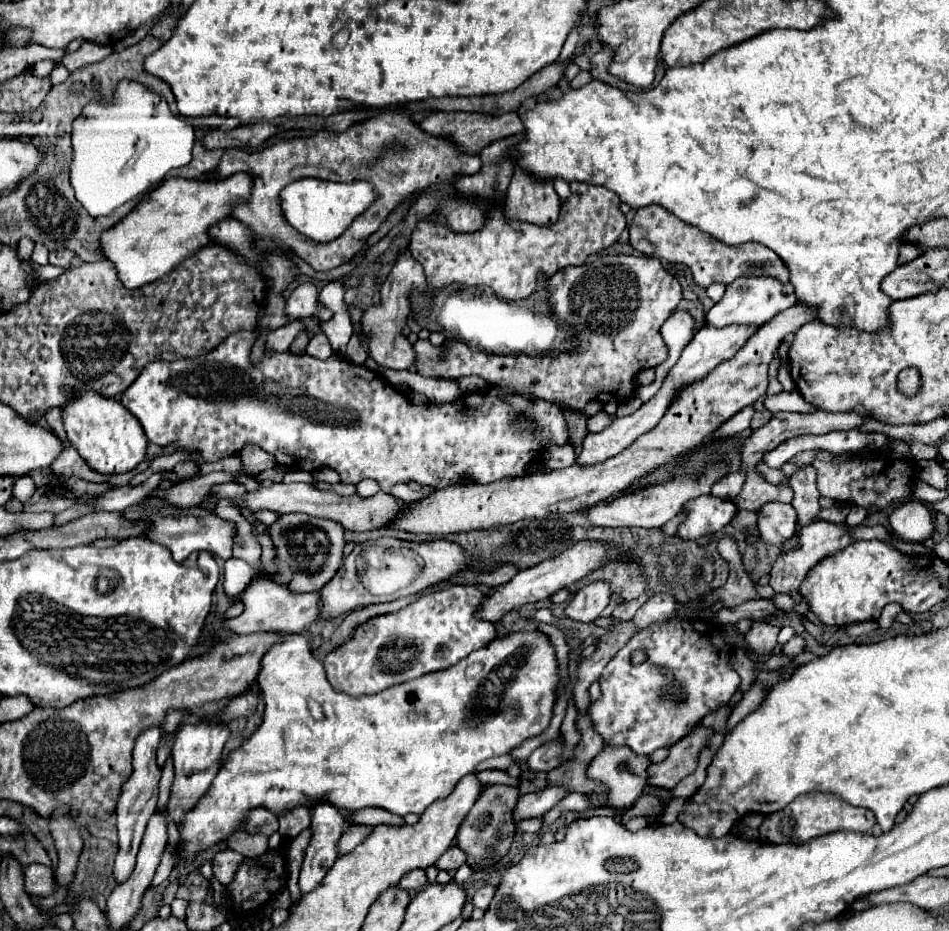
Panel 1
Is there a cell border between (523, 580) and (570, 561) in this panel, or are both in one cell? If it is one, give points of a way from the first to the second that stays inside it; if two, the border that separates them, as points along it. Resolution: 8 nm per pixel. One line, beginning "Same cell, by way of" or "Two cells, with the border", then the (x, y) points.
Same cell, by way of (530, 585)

